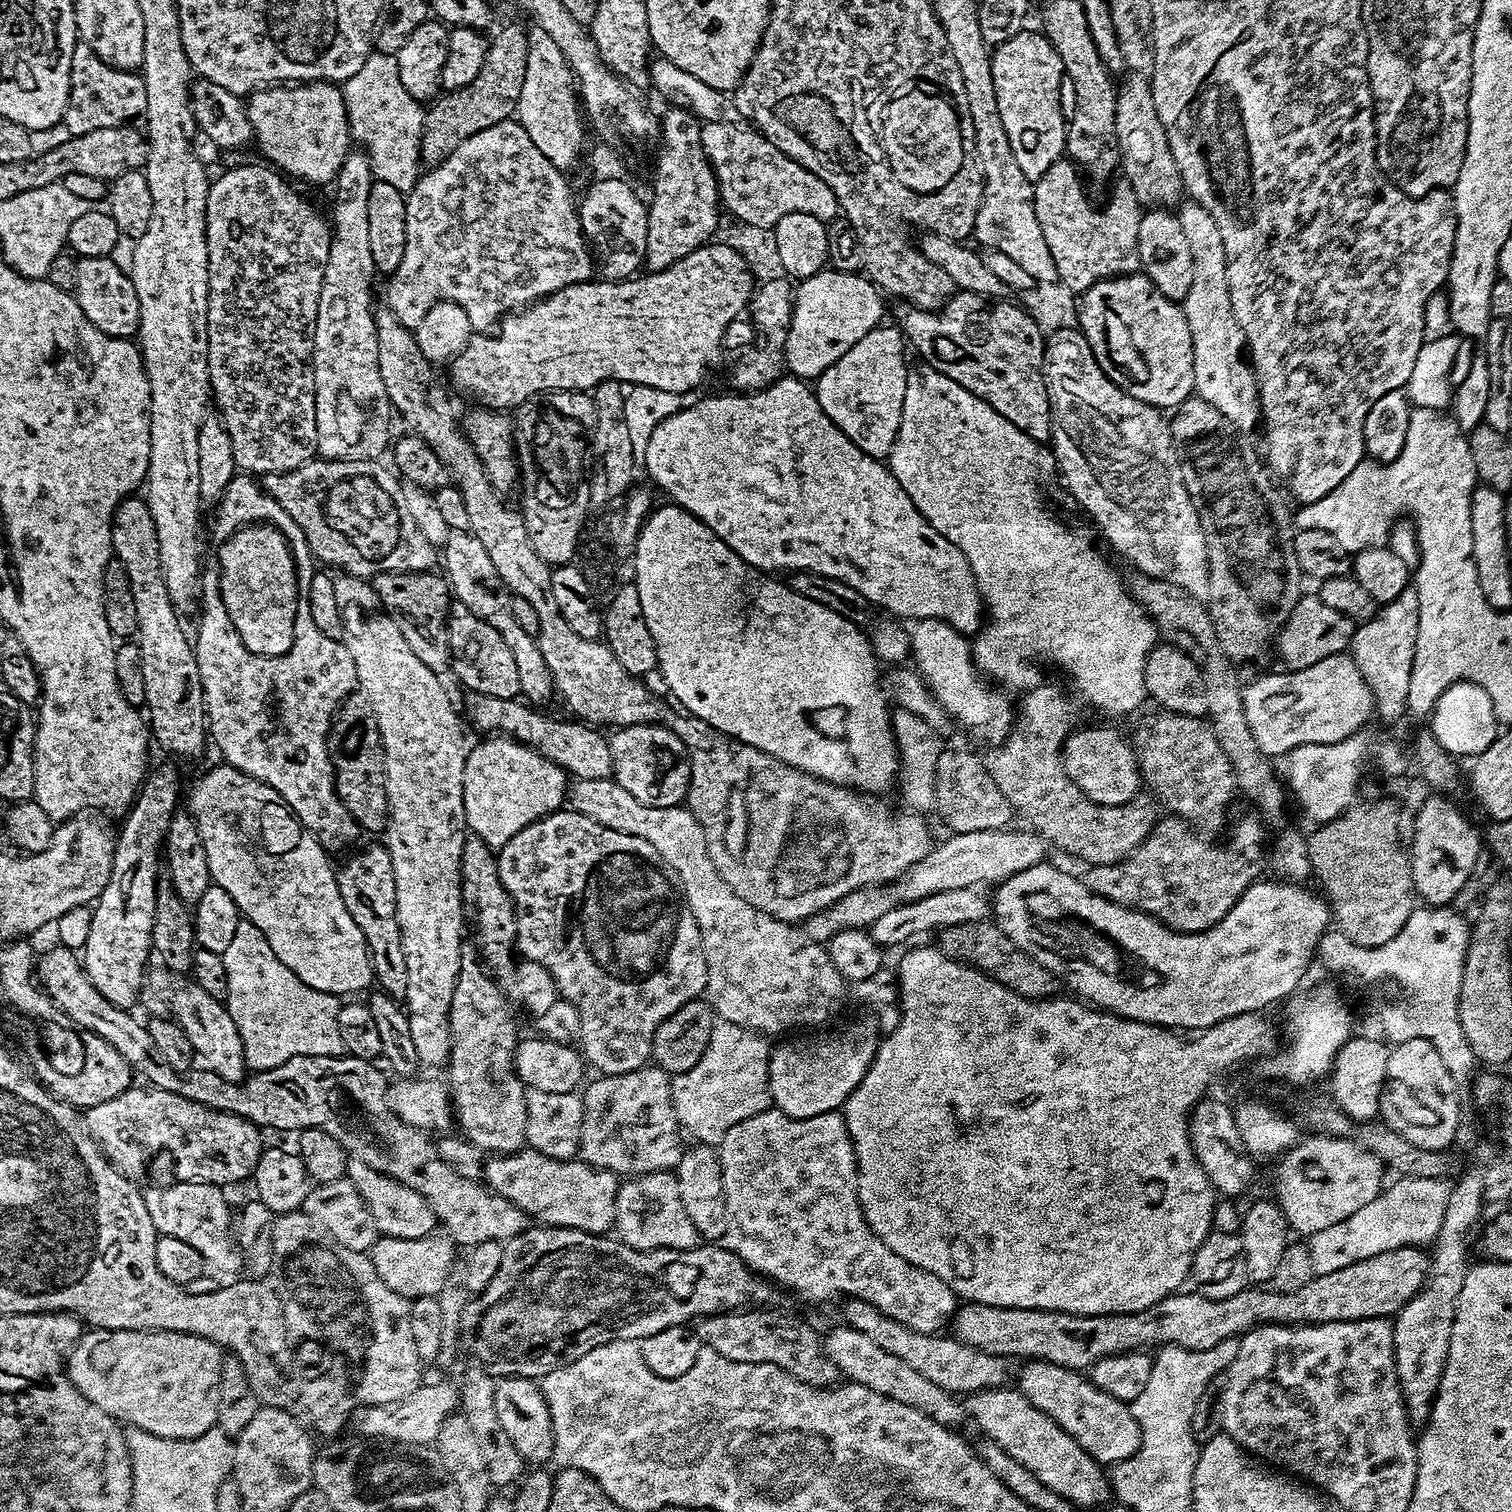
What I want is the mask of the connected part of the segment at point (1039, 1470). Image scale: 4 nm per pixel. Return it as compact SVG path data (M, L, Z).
M1007 1387L993 1388L987 1392L975 1393L976 1416L984 1423L984 1428L1009 1456L1013 1456L1026 1470L1030 1470L1050 1490L1054 1490L1059 1496L1065 1496L1067 1500L1079 1506L1082 1501L1088 1498L1088 1460L1092 1456L1078 1443L1075 1437L1071 1436L1057 1420L1047 1415L1042 1410L1028 1403L1027 1397L1019 1391L1007 1392Z

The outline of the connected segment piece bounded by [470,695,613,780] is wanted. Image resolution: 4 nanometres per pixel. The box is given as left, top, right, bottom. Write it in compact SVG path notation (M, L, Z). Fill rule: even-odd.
M487 696L473 697L470 716L475 726L486 734L503 732L527 743L548 760L554 761L579 780L606 780L612 776L613 756L608 739L599 729L578 720L554 720L548 722L540 713L524 706L519 699L494 699Z

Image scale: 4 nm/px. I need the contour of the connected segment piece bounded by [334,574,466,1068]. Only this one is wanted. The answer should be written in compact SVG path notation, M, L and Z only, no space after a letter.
M337 575L334 579L334 598L338 598L338 610L344 627L342 639L350 650L350 658L354 658L359 691L374 710L384 747L384 777L388 795L386 847L394 862L396 918L407 966L404 991L406 990L408 1032L414 1041L417 1061L423 1067L443 1067L450 1059L452 1046L448 1016L456 982L462 971L460 940L464 928L464 908L466 912L466 901L462 893L462 861L466 856L464 732L460 729L456 708L440 681L441 677L430 671L418 659L418 654L410 650L406 638L402 638L402 630L394 626L387 612L377 610L380 600L371 583L358 576Z

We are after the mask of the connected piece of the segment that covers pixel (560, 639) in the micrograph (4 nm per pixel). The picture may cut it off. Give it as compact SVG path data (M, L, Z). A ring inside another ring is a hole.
M380 306L375 309L376 333L378 334L378 370L382 378L382 386L386 386L388 402L397 413L404 415L404 420L409 424L411 431L415 435L422 437L434 450L434 454L442 462L442 466L448 469L451 483L460 491L462 498L466 502L466 511L470 518L470 531L472 535L482 542L482 547L486 549L486 554L490 554L490 559L494 561L495 568L498 569L498 578L508 587L513 597L521 596L534 606L535 613L538 614L538 643L542 650L542 658L546 658L546 666L550 666L552 683L555 691L564 695L564 700L572 710L573 717L587 722L592 726L603 726L602 724L612 724L611 726L623 726L625 724L655 724L664 708L656 704L654 697L648 693L648 688L644 685L643 679L631 676L630 673L618 662L618 658L608 648L603 639L591 640L582 638L582 634L577 634L562 618L562 610L558 610L558 601L554 598L554 586L552 585L553 565L547 564L534 550L530 542L530 534L526 530L526 522L523 515L515 507L507 508L503 504L501 493L497 492L495 486L490 482L474 446L468 441L468 437L462 431L461 421L458 419L458 412L452 409L450 401L444 397L444 392L440 389L440 384L436 381L433 365L418 350L418 342L413 329L402 326L398 318L388 309L387 306Z

